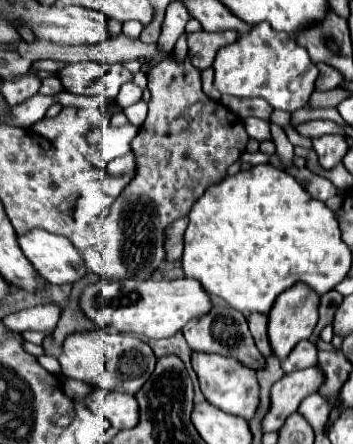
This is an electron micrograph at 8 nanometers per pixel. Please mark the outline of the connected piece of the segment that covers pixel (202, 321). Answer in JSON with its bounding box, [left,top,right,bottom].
[181,307,265,369]

